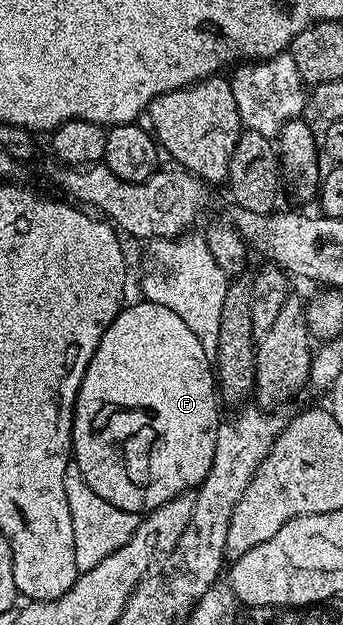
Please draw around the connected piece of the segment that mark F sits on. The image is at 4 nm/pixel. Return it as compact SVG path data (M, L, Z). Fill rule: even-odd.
M144 299L138 300L138 305L126 304L118 313L116 319L107 327L103 339L99 339L99 347L95 355L91 355L91 363L81 380L81 386L77 392L77 405L73 408L73 451L72 460L79 467L85 482L99 495L99 499L107 499L115 507L119 507L128 513L144 515L149 510L175 499L180 493L188 493L196 490L211 471L211 463L215 455L215 439L217 438L217 405L219 406L219 394L215 380L215 369L211 364L211 358L207 351L203 351L203 343L195 339L191 327L171 311L171 307L163 307L159 303L151 303Z

